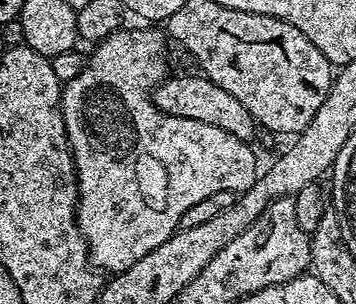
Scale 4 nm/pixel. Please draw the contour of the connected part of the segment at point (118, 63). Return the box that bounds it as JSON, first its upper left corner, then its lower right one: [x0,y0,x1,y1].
[62,28,260,276]

